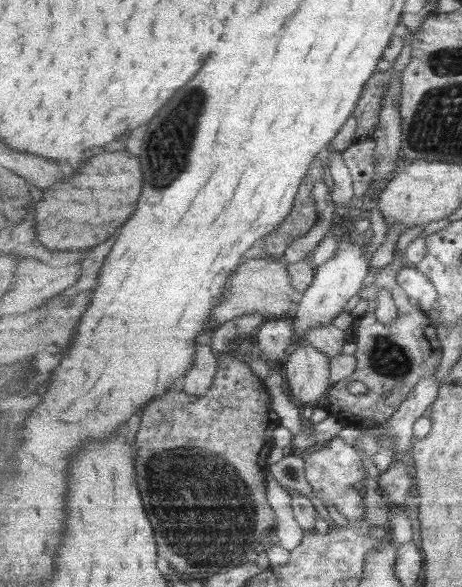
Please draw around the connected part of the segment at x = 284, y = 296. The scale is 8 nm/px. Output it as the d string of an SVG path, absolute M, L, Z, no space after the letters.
M271 256L243 262L233 273L233 277L229 279L222 303L220 302L218 308L212 312L211 319L222 324L252 312L266 314L269 319L281 319L291 315L296 308L294 302L300 296L298 296L294 284L291 284L291 276L287 268L288 265Z

